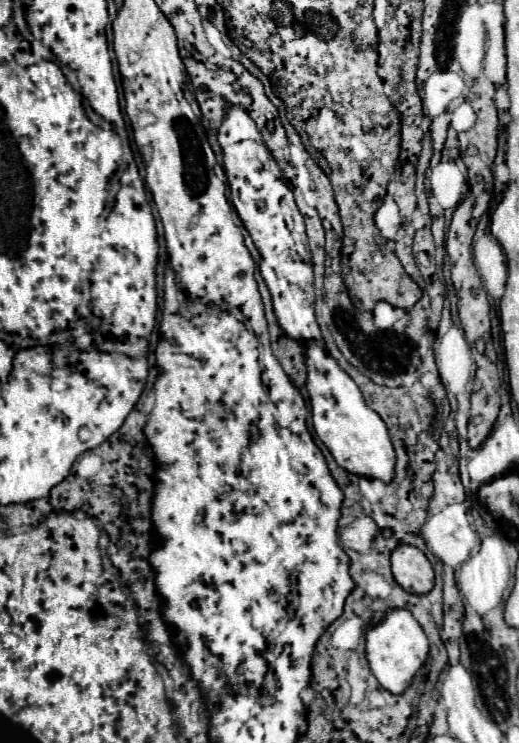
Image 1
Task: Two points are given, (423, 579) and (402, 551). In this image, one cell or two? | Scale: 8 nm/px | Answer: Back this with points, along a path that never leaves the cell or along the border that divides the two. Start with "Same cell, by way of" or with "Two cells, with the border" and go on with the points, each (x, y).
Same cell, by way of (407, 568)

